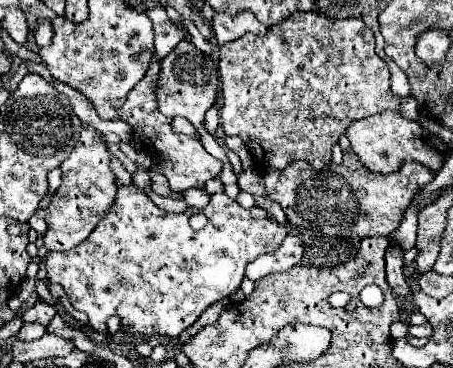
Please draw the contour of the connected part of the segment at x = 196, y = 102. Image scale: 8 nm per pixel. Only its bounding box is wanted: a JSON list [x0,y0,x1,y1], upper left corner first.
[159,39,219,129]

